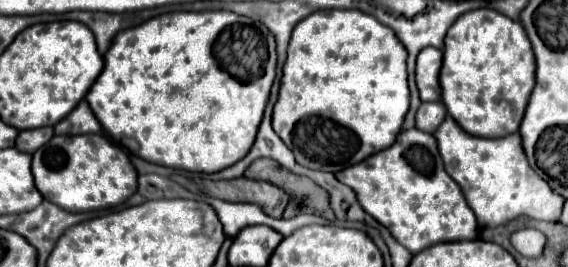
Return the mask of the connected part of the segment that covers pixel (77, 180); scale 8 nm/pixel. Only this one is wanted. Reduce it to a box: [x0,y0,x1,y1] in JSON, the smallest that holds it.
[32,135,136,211]

